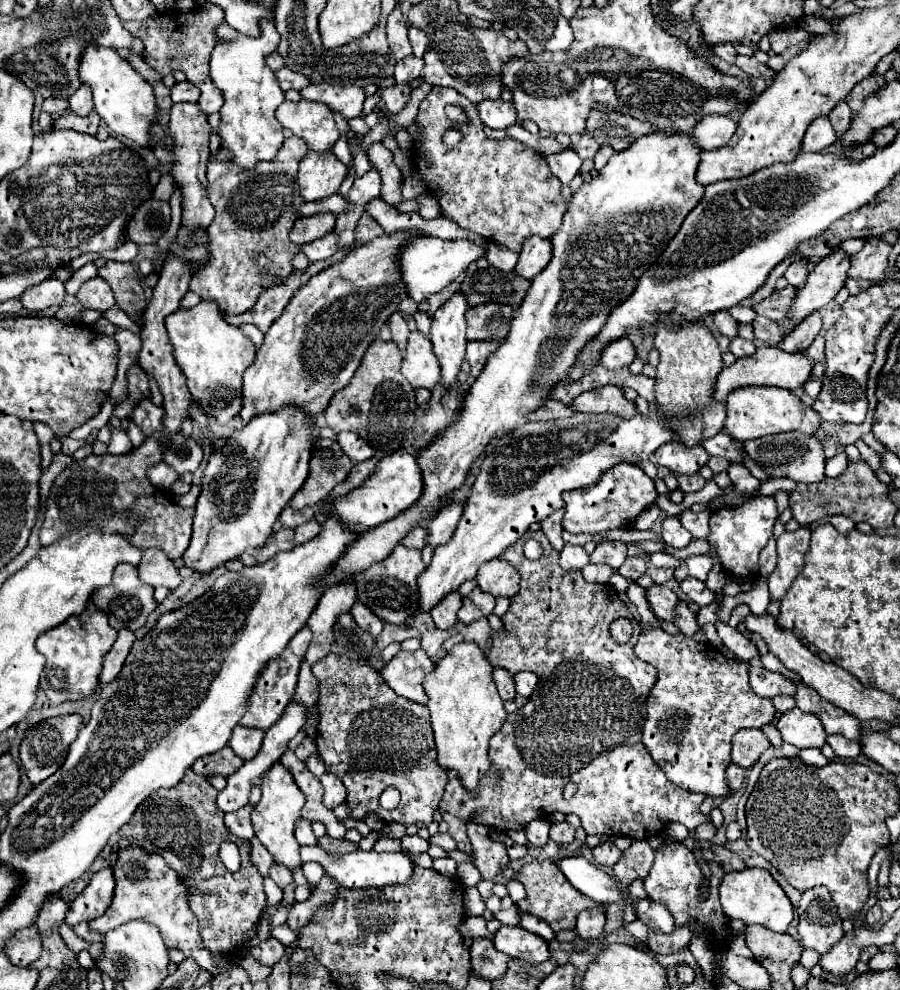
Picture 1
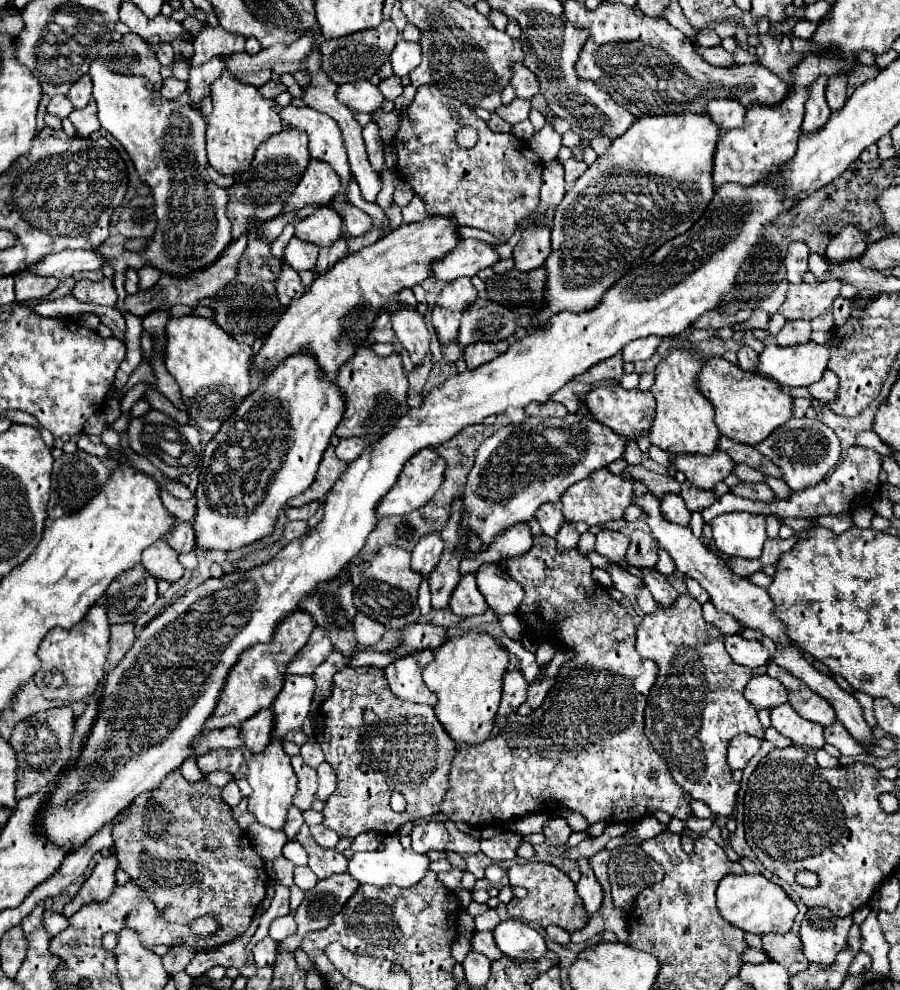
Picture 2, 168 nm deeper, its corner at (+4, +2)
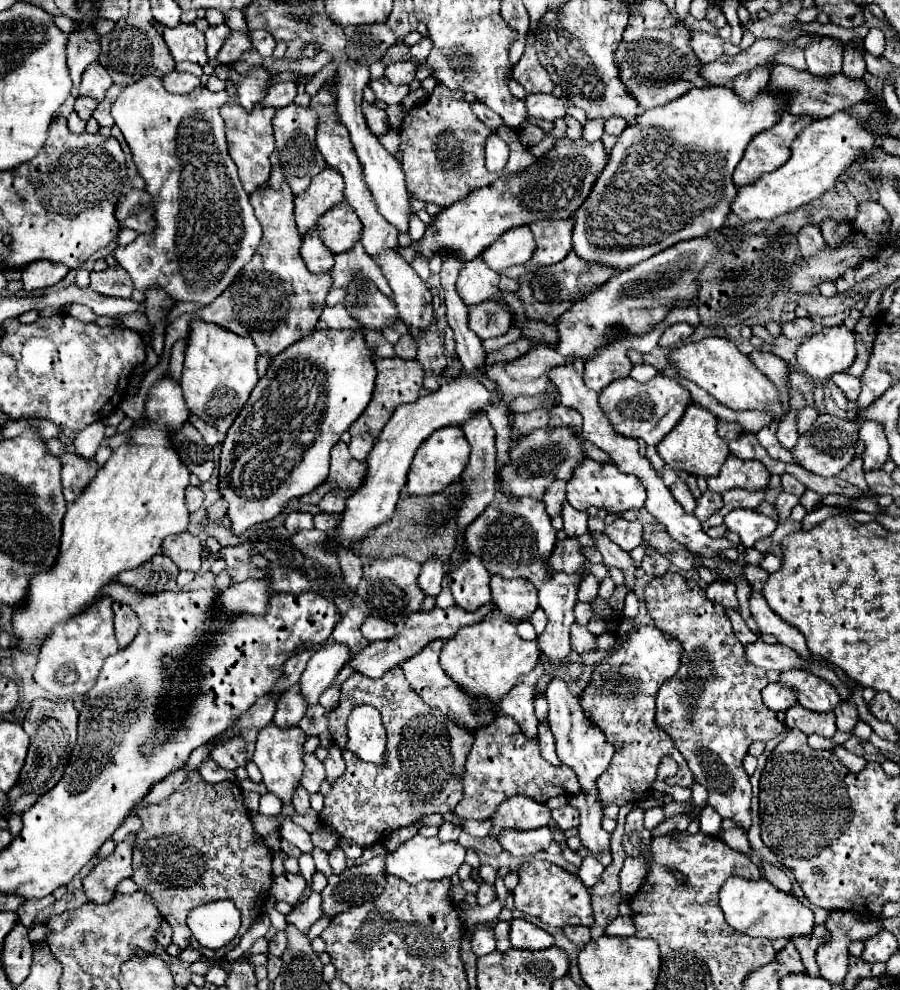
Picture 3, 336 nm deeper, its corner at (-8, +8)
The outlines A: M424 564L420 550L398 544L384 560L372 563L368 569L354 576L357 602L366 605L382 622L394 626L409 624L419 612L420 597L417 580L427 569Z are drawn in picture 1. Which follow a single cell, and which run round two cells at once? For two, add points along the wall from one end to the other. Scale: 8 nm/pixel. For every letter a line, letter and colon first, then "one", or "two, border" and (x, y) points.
A: one

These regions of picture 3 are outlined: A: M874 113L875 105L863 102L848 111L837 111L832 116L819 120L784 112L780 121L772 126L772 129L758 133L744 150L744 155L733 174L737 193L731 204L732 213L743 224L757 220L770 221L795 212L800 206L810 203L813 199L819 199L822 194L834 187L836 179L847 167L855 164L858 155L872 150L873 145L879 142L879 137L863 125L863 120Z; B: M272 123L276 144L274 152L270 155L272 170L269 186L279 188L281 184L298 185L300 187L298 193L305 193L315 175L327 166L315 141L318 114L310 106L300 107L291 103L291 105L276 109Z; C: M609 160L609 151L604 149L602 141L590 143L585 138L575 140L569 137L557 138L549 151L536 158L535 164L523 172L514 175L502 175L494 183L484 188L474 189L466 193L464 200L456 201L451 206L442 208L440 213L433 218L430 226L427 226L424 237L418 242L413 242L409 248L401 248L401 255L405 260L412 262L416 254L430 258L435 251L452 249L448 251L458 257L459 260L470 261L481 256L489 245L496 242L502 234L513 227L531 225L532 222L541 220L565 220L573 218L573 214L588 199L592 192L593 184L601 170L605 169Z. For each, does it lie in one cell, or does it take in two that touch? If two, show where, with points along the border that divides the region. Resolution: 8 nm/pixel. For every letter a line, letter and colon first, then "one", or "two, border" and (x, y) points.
A: two, border (813, 122), (791, 142), (790, 155), (781, 167), (737, 188)
B: one
C: one

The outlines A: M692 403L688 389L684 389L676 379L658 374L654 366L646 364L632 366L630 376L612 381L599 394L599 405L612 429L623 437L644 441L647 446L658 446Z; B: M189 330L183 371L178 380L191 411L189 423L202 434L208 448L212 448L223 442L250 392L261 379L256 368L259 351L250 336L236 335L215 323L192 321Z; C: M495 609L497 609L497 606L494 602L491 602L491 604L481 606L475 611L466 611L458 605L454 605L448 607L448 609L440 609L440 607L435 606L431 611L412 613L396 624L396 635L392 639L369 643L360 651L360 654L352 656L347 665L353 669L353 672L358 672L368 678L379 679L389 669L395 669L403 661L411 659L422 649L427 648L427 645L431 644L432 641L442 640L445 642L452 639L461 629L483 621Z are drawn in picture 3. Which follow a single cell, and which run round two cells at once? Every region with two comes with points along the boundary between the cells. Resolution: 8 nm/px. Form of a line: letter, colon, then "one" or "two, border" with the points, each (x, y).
A: two, border (657, 374), (645, 382), (639, 382), (628, 376)
B: two, border (191, 414), (198, 416), (213, 426), (222, 438)
C: one

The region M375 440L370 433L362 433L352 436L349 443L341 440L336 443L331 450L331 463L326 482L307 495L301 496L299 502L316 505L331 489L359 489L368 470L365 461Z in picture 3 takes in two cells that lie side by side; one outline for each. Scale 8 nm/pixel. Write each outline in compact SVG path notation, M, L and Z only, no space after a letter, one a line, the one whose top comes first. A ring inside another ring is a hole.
M362 433L351 437L351 441L347 443L350 456L361 462L365 462L374 446L376 438L370 433Z
M340 440L331 450L331 463L326 482L298 500L302 504L316 505L331 489L359 489L365 480L367 470L368 465L353 459L347 443Z

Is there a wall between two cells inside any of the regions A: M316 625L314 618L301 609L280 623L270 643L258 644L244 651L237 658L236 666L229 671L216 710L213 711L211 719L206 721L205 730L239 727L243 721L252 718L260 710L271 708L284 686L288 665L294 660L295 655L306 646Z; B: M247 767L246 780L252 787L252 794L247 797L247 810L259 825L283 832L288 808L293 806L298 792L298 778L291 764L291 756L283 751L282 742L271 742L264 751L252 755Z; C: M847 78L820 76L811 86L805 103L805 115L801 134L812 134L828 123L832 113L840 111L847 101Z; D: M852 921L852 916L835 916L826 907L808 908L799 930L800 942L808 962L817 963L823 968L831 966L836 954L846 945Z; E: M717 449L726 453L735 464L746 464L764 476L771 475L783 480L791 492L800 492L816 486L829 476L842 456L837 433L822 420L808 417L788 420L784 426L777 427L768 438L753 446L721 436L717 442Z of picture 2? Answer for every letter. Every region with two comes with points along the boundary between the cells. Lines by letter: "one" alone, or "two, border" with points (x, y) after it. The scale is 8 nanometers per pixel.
A: one
B: one
C: two, border (827, 78), (824, 90), (825, 101), (833, 112)
D: one
E: two, border (752, 446), (779, 468), (781, 478)

